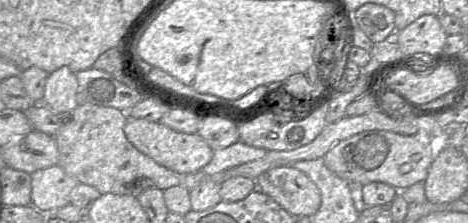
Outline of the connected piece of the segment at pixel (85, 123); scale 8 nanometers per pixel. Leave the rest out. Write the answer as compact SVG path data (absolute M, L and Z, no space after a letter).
M84 103L54 135L59 151L58 164L78 183L96 188L101 194L112 193L137 197L145 187L164 191L181 184L182 177L137 150L126 138L127 113L114 107Z

